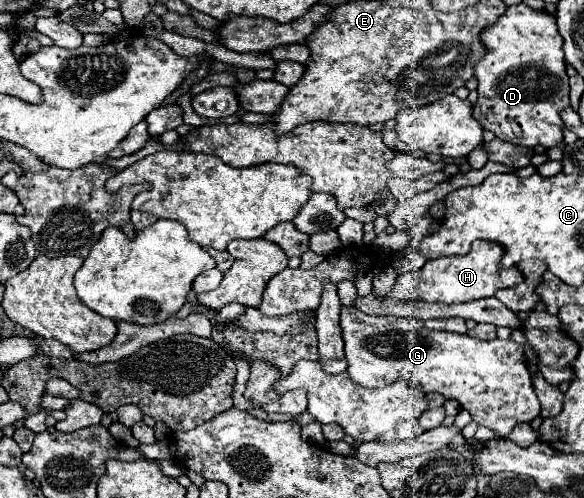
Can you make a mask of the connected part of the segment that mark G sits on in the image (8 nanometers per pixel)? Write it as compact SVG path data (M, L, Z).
M344 306L340 310L340 328L344 338L344 354L348 356L348 376L354 384L364 388L384 388L392 382L406 380L410 386L420 386L427 394L439 394L454 398L464 410L472 414L472 420L480 426L494 430L500 436L508 436L518 422L532 422L540 416L540 402L532 388L530 372L524 364L524 348L512 340L478 340L468 334L438 332L424 328L422 320L396 318L396 316L368 316L358 308Z

